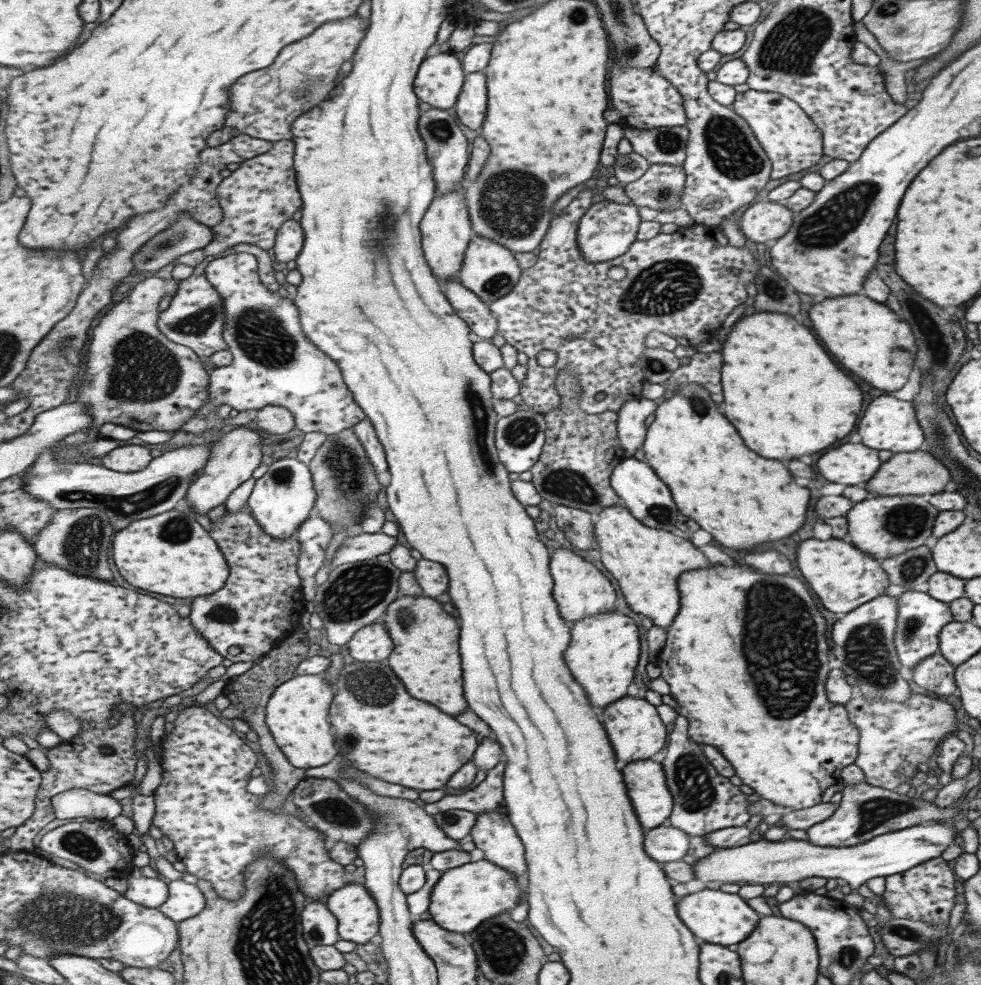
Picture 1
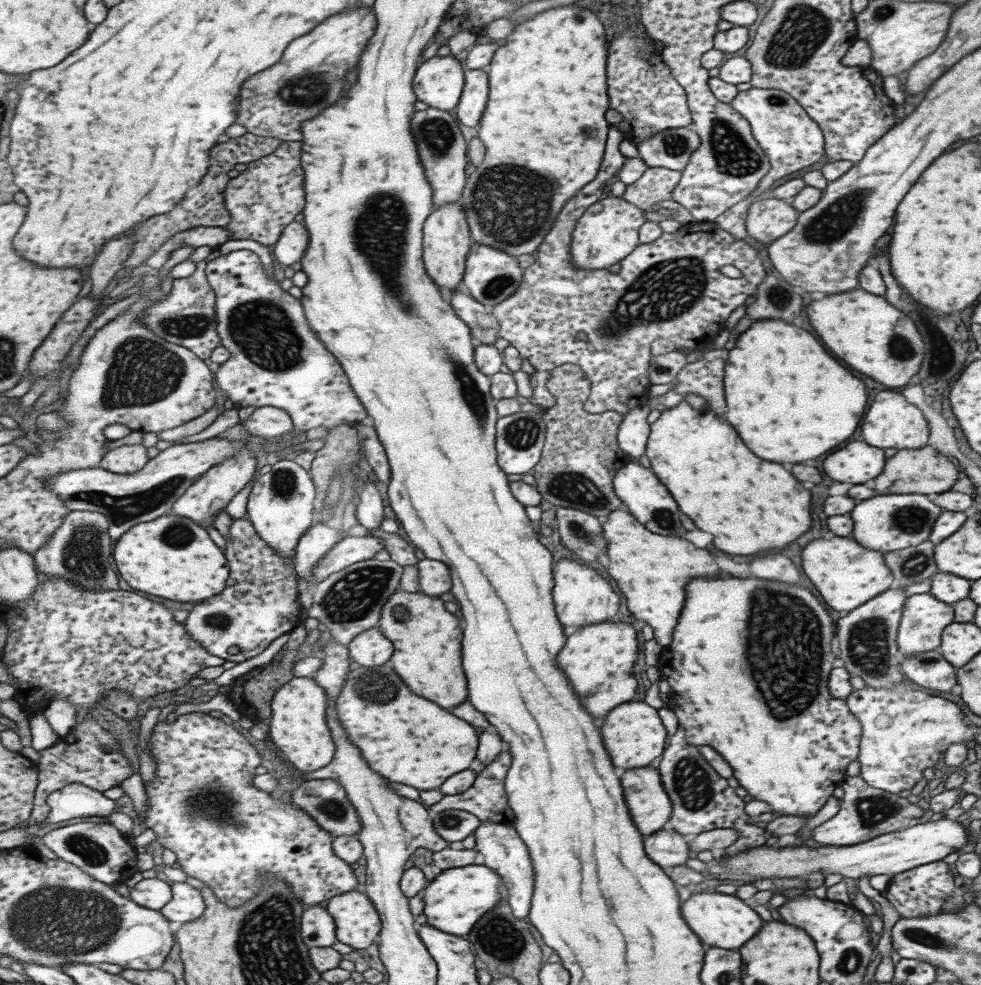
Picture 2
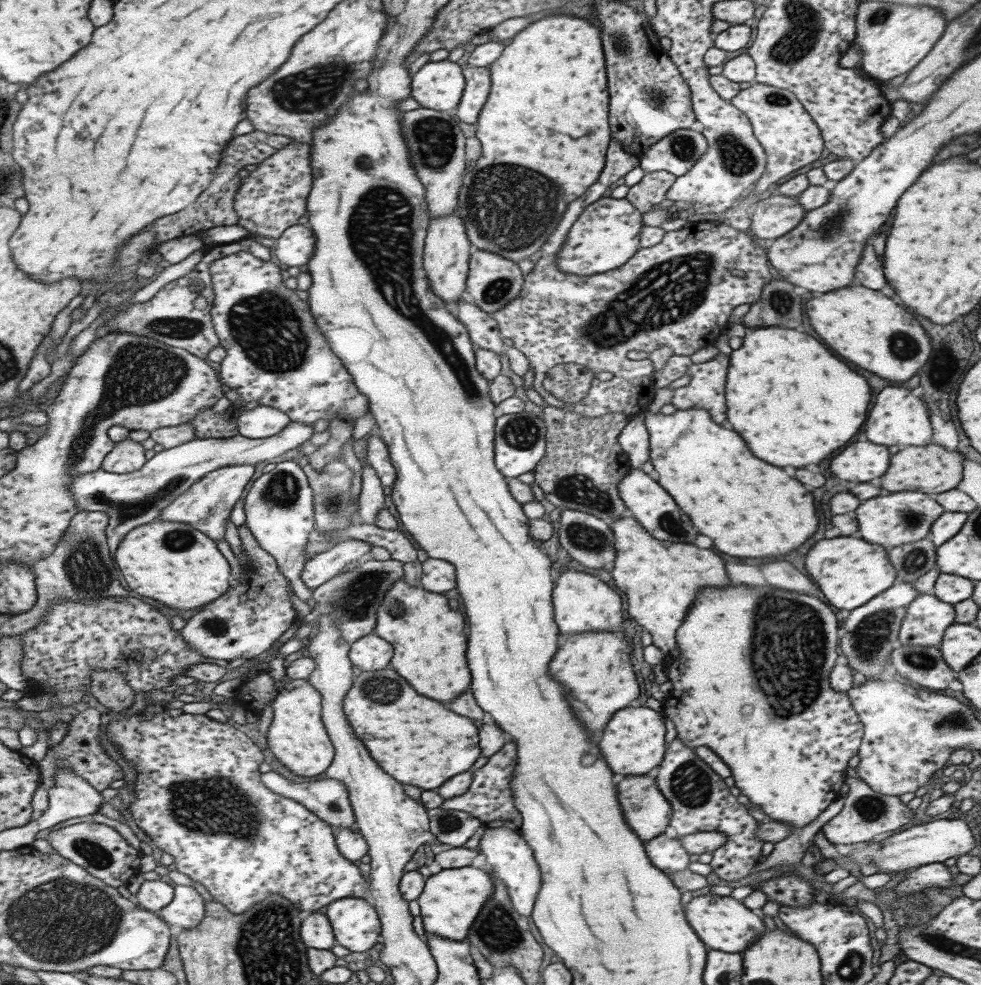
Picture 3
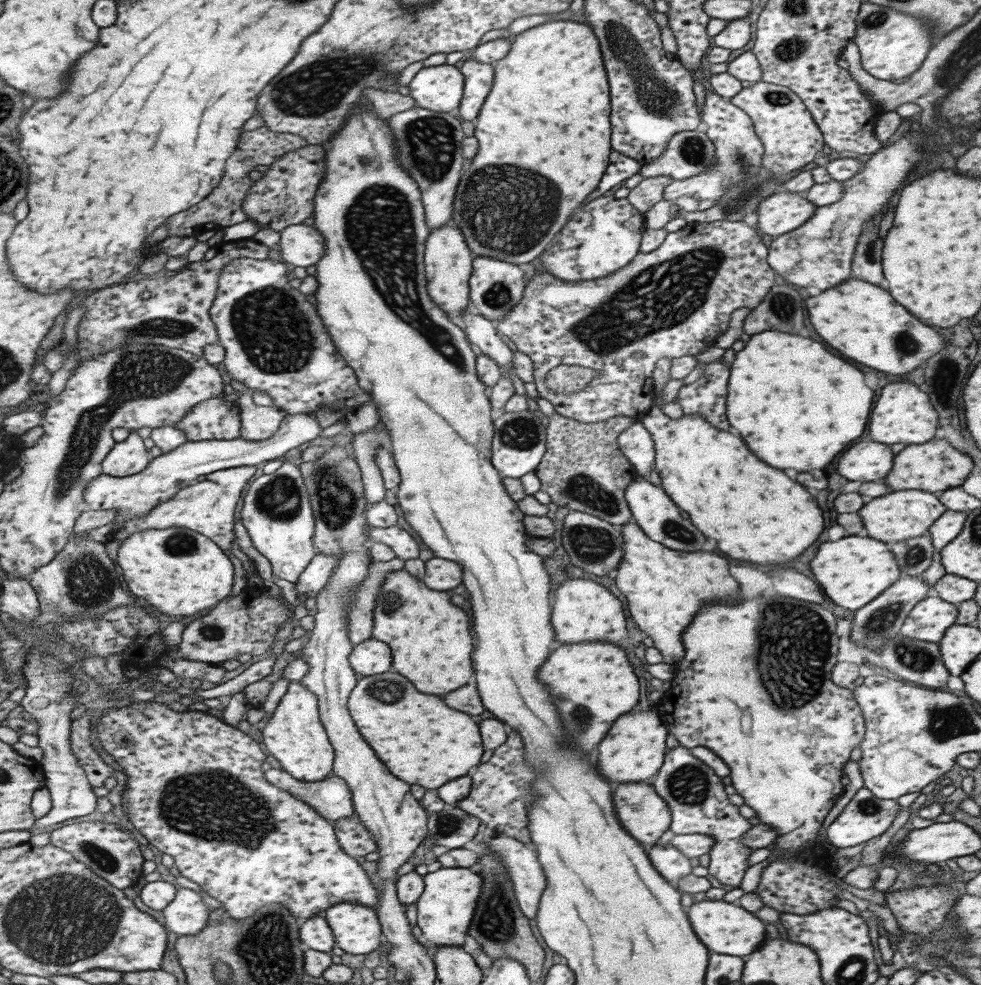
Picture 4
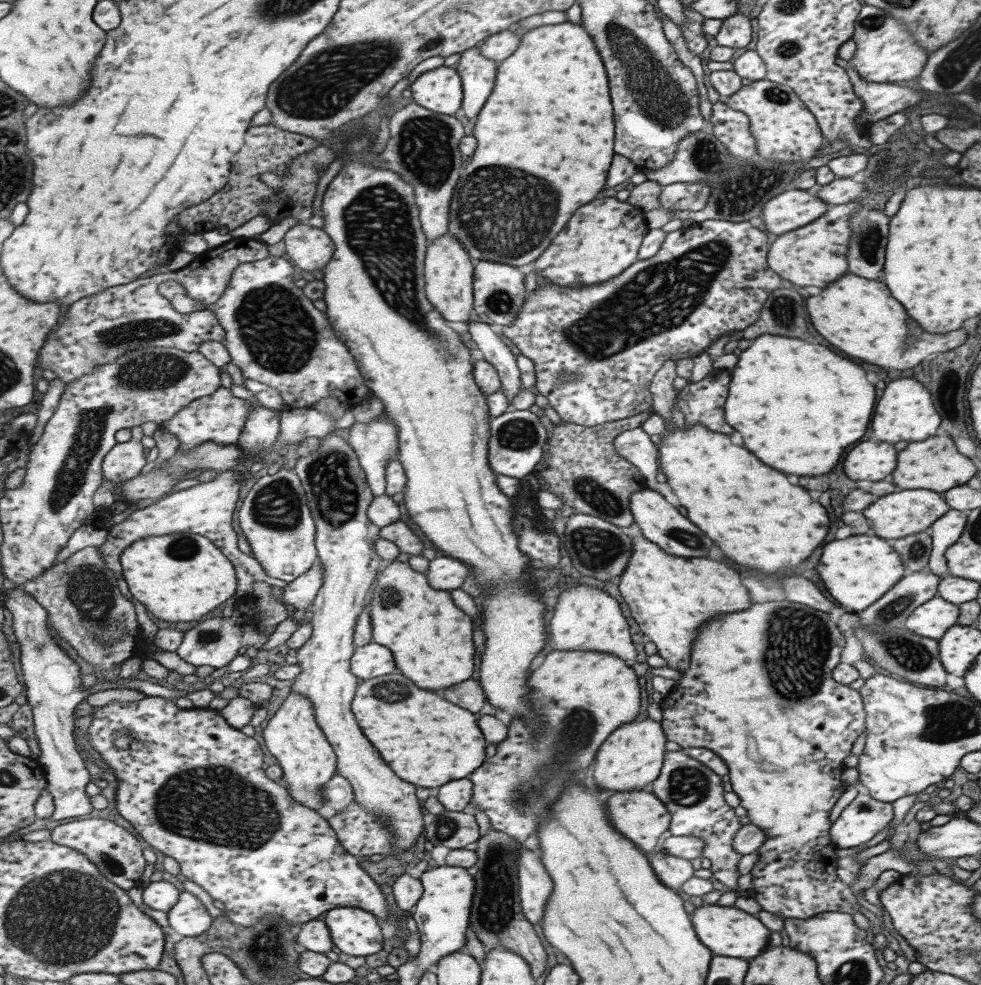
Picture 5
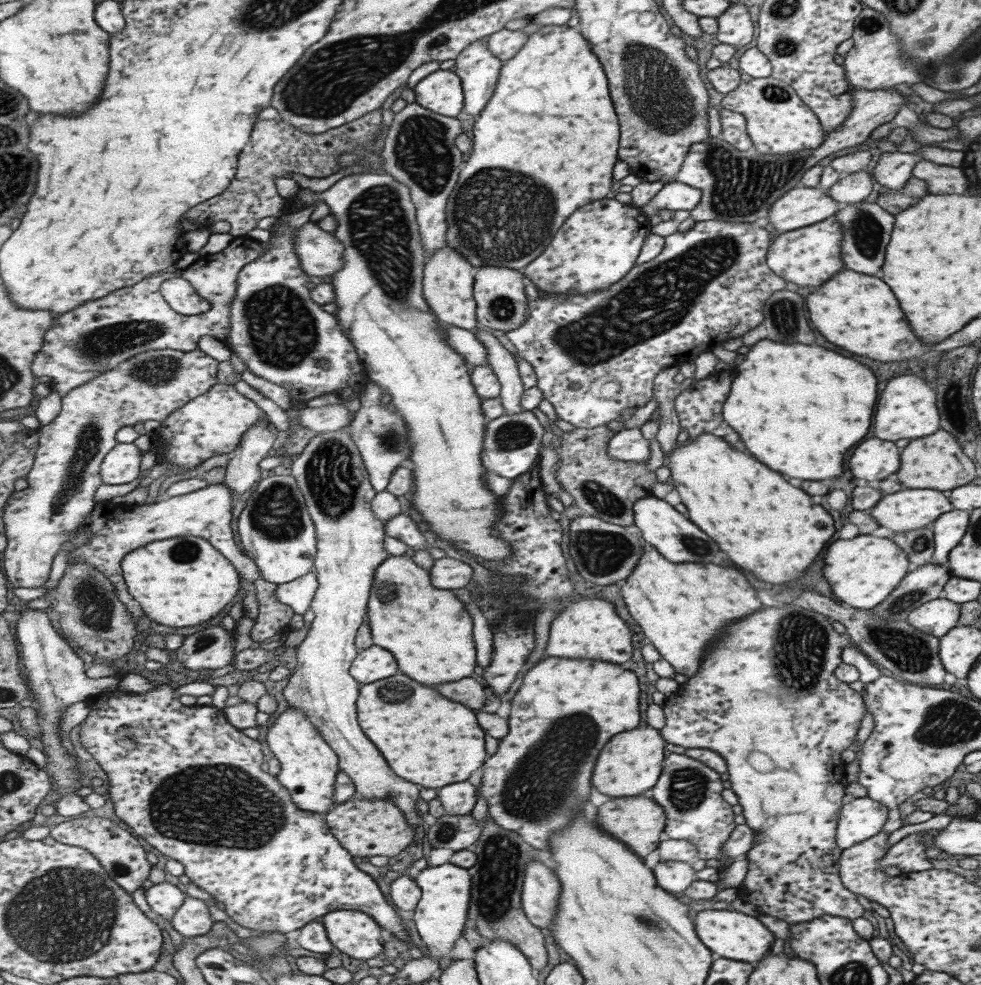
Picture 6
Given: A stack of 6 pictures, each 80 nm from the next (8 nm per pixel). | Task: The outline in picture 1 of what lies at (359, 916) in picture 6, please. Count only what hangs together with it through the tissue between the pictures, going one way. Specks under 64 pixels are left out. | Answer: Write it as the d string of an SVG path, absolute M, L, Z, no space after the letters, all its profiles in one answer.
M349 883L328 896L329 910L340 922L343 940L365 944L380 932L380 907L364 885Z

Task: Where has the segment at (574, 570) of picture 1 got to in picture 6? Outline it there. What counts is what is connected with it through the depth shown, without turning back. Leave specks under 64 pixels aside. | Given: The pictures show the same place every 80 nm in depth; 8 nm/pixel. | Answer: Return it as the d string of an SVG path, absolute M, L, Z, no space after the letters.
M583 597L569 603L550 625L546 657L582 658L623 664L631 658L628 626L617 616L611 602Z

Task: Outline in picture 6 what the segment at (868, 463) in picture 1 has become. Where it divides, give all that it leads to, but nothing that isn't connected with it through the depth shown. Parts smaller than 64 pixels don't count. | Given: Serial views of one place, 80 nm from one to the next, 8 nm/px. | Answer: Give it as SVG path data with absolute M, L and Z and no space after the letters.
M877 438L861 442L849 456L847 468L861 480L883 480L899 468L899 454L893 442Z

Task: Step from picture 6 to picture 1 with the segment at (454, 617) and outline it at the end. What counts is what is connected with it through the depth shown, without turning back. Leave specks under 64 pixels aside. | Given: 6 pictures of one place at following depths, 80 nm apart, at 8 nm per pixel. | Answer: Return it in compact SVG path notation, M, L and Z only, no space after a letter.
M400 595L388 606L384 618L397 644L397 650L394 649L388 661L393 670L401 674L409 694L455 716L467 710L467 698L463 692L459 624L453 614L445 611L443 604L431 597Z

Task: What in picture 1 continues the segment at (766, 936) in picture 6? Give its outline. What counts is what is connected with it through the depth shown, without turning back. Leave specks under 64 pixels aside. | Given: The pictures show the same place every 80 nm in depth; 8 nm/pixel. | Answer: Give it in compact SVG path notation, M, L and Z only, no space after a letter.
M705 888L681 897L676 902L676 913L693 936L701 938L704 943L721 944L721 946L729 946L745 940L759 920L755 911L737 893L725 893L719 889Z

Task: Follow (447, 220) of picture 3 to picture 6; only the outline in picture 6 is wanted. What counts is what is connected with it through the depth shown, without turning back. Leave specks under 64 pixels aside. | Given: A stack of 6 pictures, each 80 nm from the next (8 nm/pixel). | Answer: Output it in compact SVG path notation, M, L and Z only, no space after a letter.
M445 246L443 250L435 252L432 257L426 259L424 297L441 323L470 331L481 326L477 316L478 302L474 294L477 272L479 272L478 268L474 267L473 263L469 262L469 259L460 251L451 246Z

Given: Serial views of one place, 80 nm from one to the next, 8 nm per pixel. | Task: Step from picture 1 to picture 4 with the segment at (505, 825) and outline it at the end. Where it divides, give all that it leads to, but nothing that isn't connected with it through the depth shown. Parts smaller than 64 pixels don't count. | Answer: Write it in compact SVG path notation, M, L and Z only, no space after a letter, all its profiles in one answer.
M496 833L486 844L507 867L523 914L527 918L536 918L542 894L548 887L538 852L506 834Z

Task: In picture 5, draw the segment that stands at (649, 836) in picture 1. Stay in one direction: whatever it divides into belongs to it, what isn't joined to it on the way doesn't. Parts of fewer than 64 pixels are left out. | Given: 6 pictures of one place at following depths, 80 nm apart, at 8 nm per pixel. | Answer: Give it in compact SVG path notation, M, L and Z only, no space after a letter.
M661 850L655 853L651 862L660 882L674 891L693 874L688 860L664 853Z

